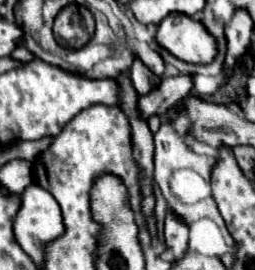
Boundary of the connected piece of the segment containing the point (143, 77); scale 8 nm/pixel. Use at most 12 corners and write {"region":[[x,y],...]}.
{"region":[[141,61],[131,67],[131,81],[137,93],[151,93],[161,77]]}

